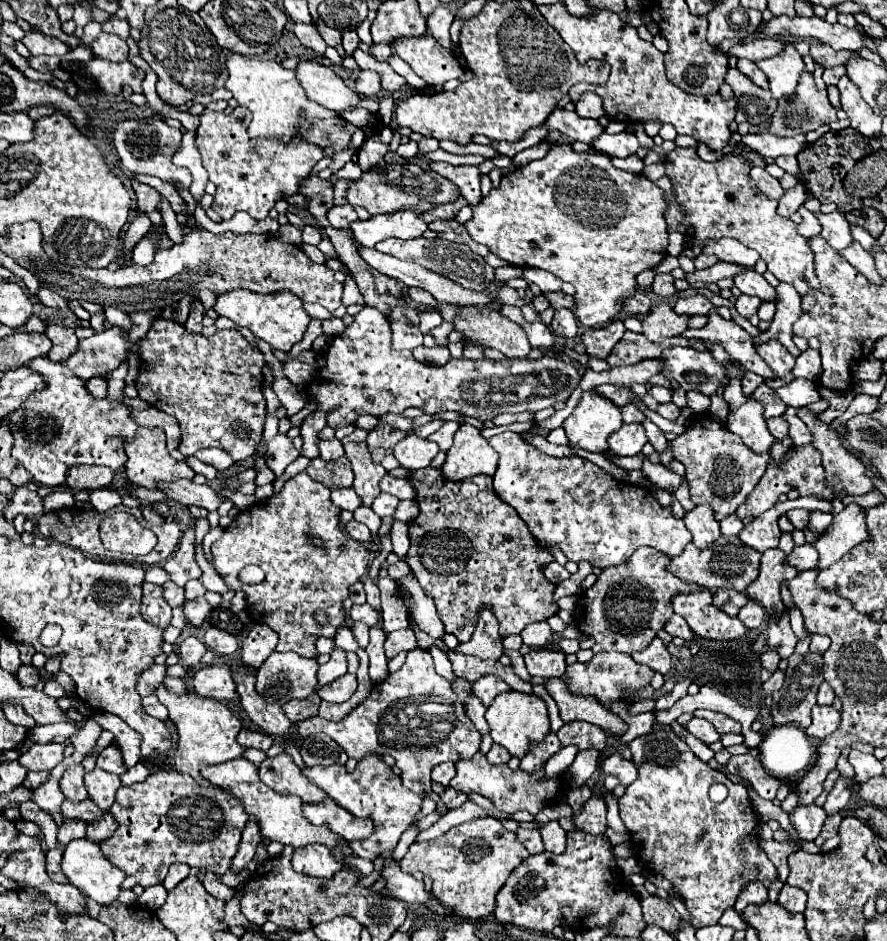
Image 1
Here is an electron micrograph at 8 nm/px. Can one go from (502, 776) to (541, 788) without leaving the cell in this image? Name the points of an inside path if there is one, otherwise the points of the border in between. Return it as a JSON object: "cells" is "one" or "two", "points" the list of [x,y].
{"cells":"one","points":[[522,783]]}

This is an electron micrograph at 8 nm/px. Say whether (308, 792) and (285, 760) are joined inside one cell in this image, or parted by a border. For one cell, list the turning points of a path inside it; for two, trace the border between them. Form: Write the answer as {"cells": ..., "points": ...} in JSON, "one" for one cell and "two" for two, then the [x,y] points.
{"cells":"one","points":[[294,777]]}

